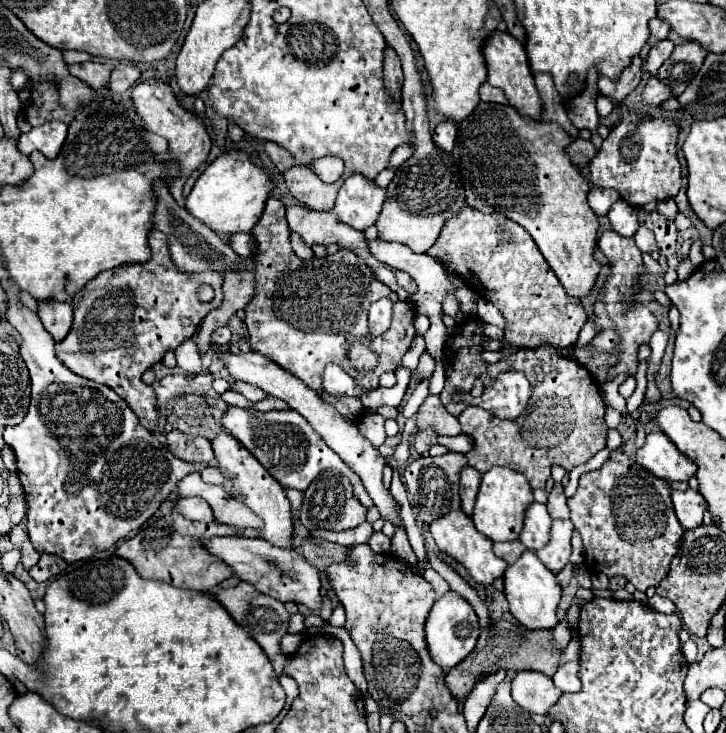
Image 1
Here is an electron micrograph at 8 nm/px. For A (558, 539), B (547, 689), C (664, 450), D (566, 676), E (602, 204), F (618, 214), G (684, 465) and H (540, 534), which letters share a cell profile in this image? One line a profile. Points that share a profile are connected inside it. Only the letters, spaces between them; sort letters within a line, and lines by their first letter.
A
B
C G
D
E
F
H

